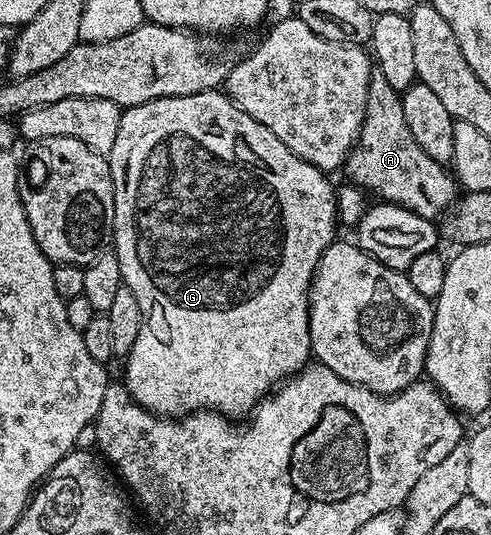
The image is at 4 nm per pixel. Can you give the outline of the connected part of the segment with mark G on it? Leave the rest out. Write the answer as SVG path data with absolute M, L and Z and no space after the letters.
M218 89L153 99L125 108L116 133L116 145L112 145L108 162L114 182L112 253L118 258L122 282L132 289L142 314L140 333L136 333L136 341L124 359L126 391L145 411L163 417L192 415L195 411L217 411L227 417L249 416L271 394L275 385L298 374L311 362L310 283L314 280L314 270L324 249L328 249L336 239L334 225L339 222L339 216L335 185L326 180L329 178L318 167L289 151L272 129L248 117L248 113L239 109L229 95Z

